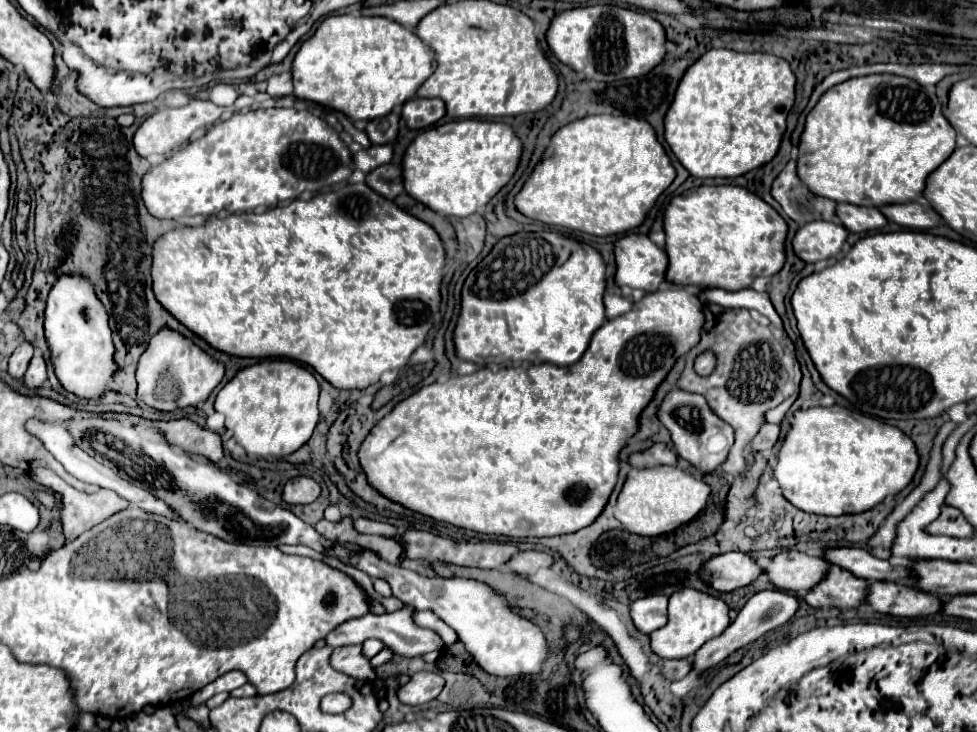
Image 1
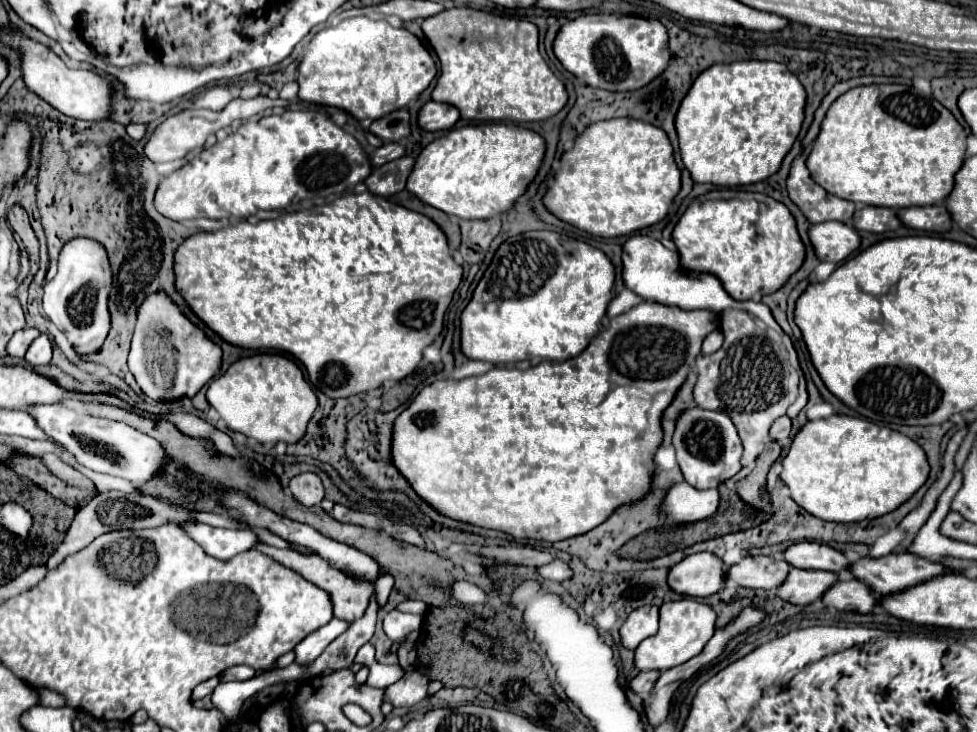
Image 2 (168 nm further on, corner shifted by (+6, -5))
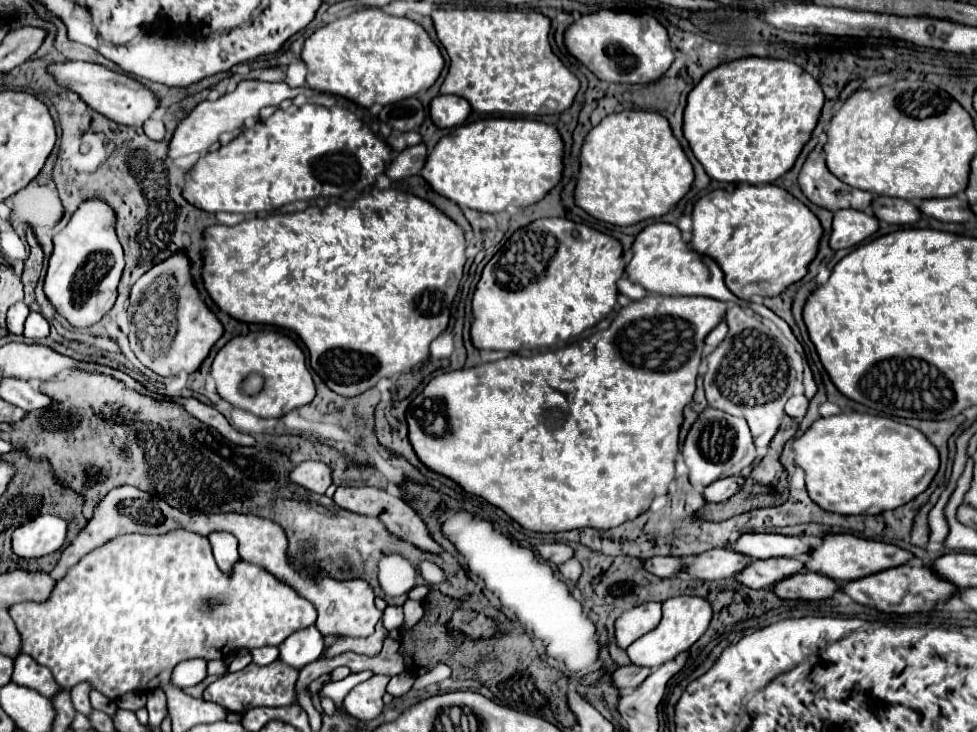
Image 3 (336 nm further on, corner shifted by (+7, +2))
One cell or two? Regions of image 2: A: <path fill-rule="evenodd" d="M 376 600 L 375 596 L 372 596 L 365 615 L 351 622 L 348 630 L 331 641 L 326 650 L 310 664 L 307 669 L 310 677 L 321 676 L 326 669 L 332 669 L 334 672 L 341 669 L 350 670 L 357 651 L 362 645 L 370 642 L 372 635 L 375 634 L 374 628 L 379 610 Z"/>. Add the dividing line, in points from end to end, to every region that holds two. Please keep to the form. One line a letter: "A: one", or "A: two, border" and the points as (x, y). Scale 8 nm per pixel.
A: one

